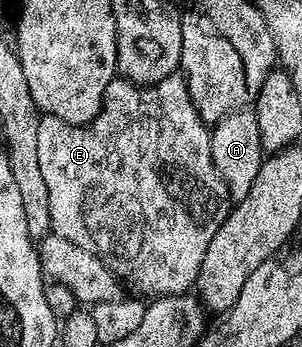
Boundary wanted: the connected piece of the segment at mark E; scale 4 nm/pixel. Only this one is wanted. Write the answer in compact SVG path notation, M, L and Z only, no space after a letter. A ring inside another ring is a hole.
M181 73L169 74L154 86L139 86L121 76L115 76L108 84L102 97L102 107L95 118L86 126L73 126L51 114L42 114L38 149L40 169L44 175L44 185L48 188L48 205L52 211L51 231L64 240L72 240L72 244L80 244L80 248L88 248L92 256L96 256L112 271L131 291L139 295L161 296L164 294L185 294L198 281L200 264L204 264L204 252L208 252L208 244L212 244L212 236L224 224L224 220L232 209L232 199L220 172L216 172L216 164L212 164L212 148L210 147L211 127L203 122L202 117L190 99L186 87L186 79Z

